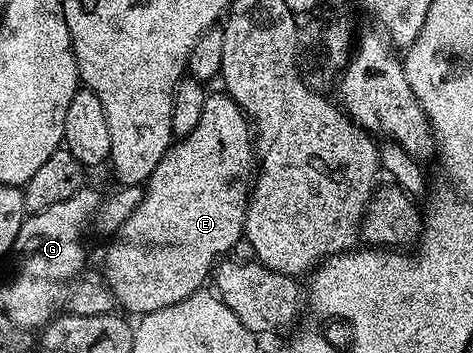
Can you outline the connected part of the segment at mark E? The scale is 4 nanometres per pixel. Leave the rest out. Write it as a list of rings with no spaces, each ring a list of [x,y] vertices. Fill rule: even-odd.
[[[217,90],[207,94],[204,113],[200,113],[196,129],[171,142],[164,157],[160,157],[160,165],[156,165],[144,184],[139,207],[109,240],[104,278],[114,295],[115,304],[123,307],[123,312],[131,311],[134,317],[176,305],[176,301],[184,301],[184,297],[203,290],[205,283],[202,282],[211,278],[219,260],[229,256],[244,237],[246,210],[256,175],[254,133],[240,105],[236,105],[225,90]]]

